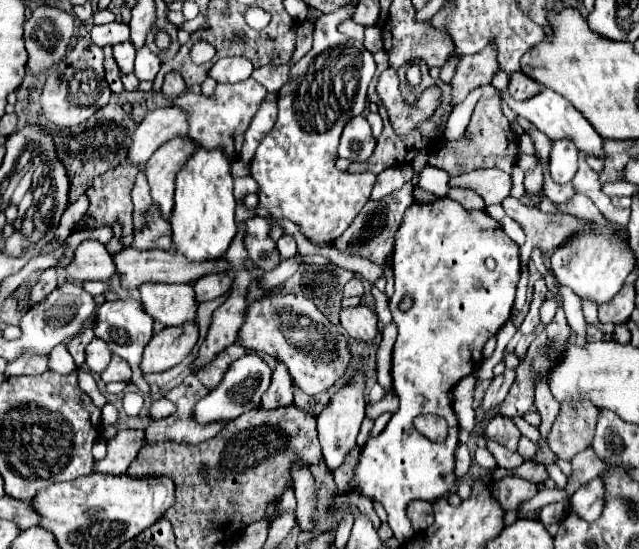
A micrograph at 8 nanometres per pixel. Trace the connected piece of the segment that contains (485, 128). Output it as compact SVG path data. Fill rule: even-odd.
M482 98L478 100L476 108L474 108L474 116L466 128L466 134L470 136L470 140L466 140L464 136L458 140L446 140L438 152L434 152L430 156L430 164L438 166L442 170L446 170L450 176L460 176L462 172L472 172L478 168L500 168L504 172L512 172L510 166L510 152L512 152L512 162L516 160L516 152L518 152L518 136L510 130L510 122L502 112L502 102L500 98ZM504 134L512 134L512 142L506 140Z

